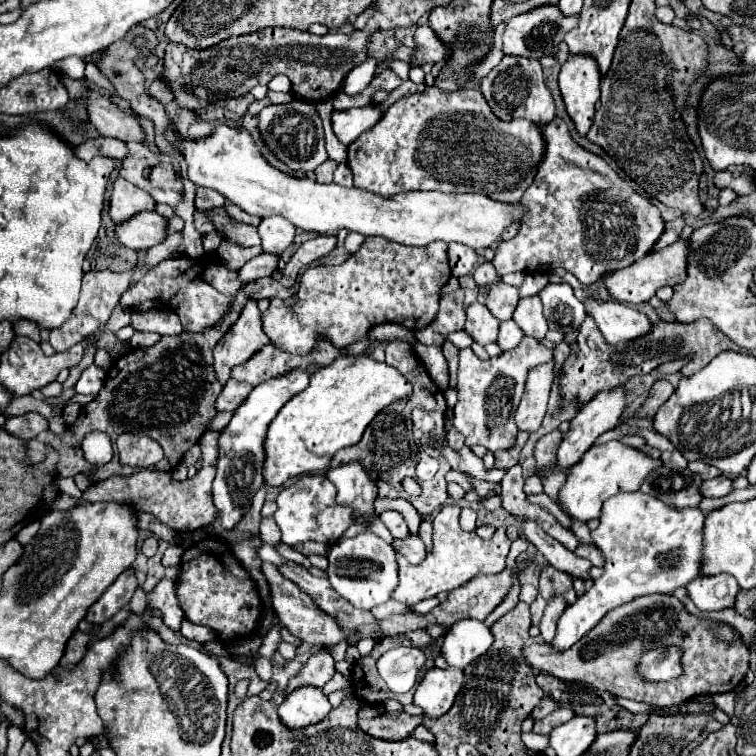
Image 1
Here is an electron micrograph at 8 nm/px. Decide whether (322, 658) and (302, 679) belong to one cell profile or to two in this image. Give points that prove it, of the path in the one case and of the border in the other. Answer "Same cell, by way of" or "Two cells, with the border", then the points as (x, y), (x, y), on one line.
Same cell, by way of (310, 668)

